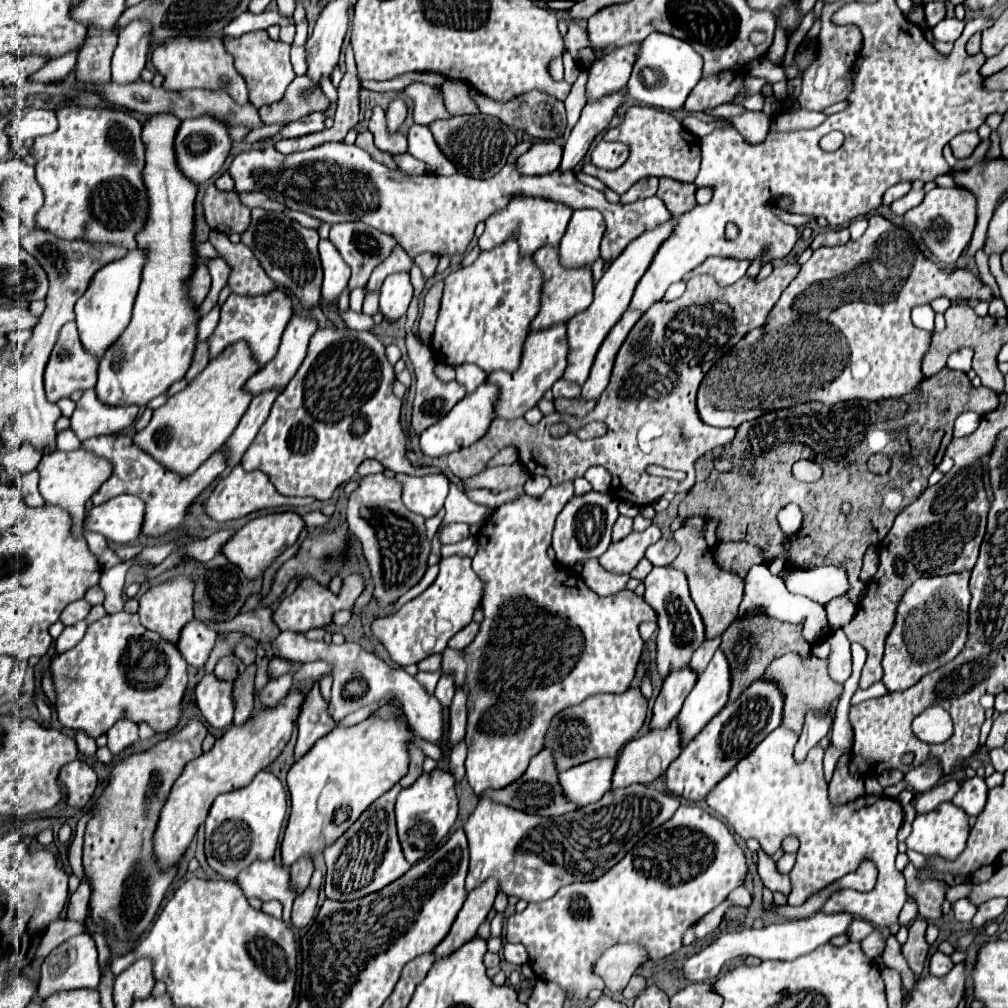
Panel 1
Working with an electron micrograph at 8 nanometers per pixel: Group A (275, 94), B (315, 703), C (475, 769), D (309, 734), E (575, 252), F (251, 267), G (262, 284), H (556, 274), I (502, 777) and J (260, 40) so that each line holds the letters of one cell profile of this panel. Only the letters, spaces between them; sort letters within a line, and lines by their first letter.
A J
B D
C I
E
F G
H

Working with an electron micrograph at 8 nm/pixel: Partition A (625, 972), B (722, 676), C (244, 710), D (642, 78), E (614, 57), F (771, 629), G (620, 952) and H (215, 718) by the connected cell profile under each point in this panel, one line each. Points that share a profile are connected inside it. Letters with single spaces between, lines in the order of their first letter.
A G
B
C
D
E
F
H

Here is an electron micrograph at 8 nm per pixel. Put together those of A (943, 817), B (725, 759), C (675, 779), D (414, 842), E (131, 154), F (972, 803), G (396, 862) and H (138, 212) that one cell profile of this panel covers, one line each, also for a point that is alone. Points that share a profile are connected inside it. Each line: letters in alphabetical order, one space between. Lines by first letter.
A
B C
D
E H
F
G

